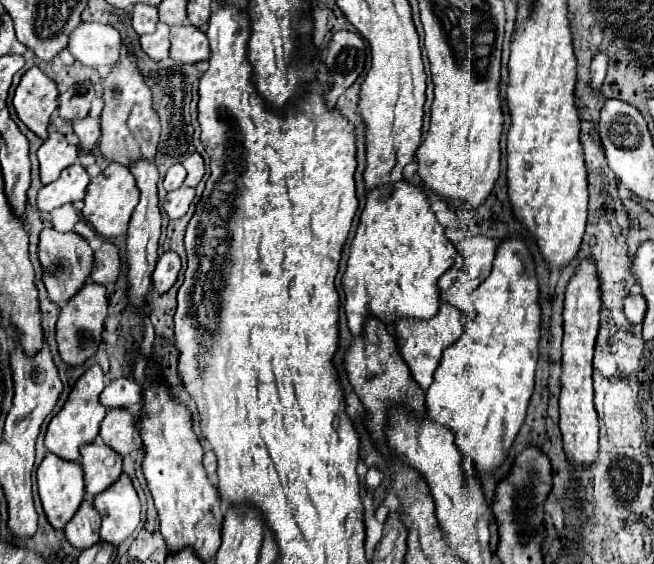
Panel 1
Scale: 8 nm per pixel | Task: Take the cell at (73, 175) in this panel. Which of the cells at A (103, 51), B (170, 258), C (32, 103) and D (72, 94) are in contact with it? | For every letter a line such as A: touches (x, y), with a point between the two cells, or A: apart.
A: apart
B: apart
C: apart
D: apart

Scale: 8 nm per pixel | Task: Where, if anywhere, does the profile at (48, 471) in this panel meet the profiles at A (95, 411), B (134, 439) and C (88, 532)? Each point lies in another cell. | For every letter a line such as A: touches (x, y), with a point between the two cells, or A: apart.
A: touches (62, 457)
B: apart
C: touches (74, 513)

